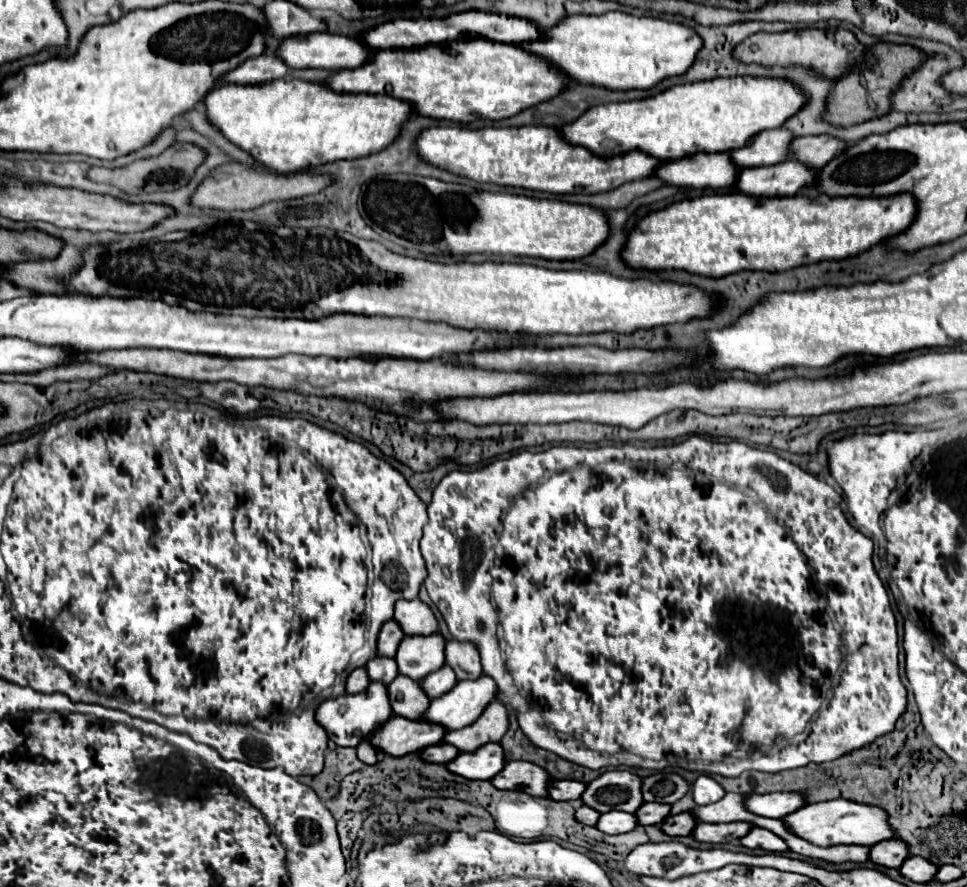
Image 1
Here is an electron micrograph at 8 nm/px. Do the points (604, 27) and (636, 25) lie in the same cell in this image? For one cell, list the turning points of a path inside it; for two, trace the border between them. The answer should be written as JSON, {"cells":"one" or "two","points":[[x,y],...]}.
{"cells":"one","points":[[622,30]]}

